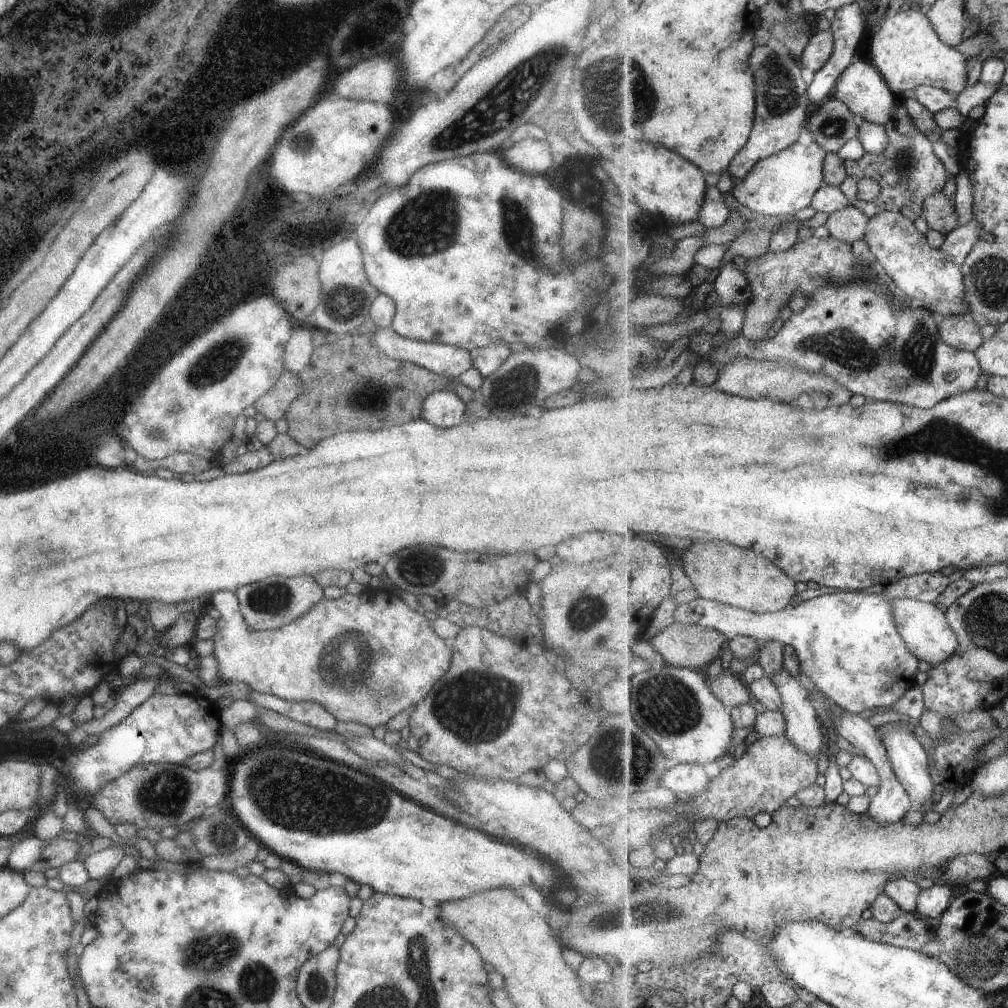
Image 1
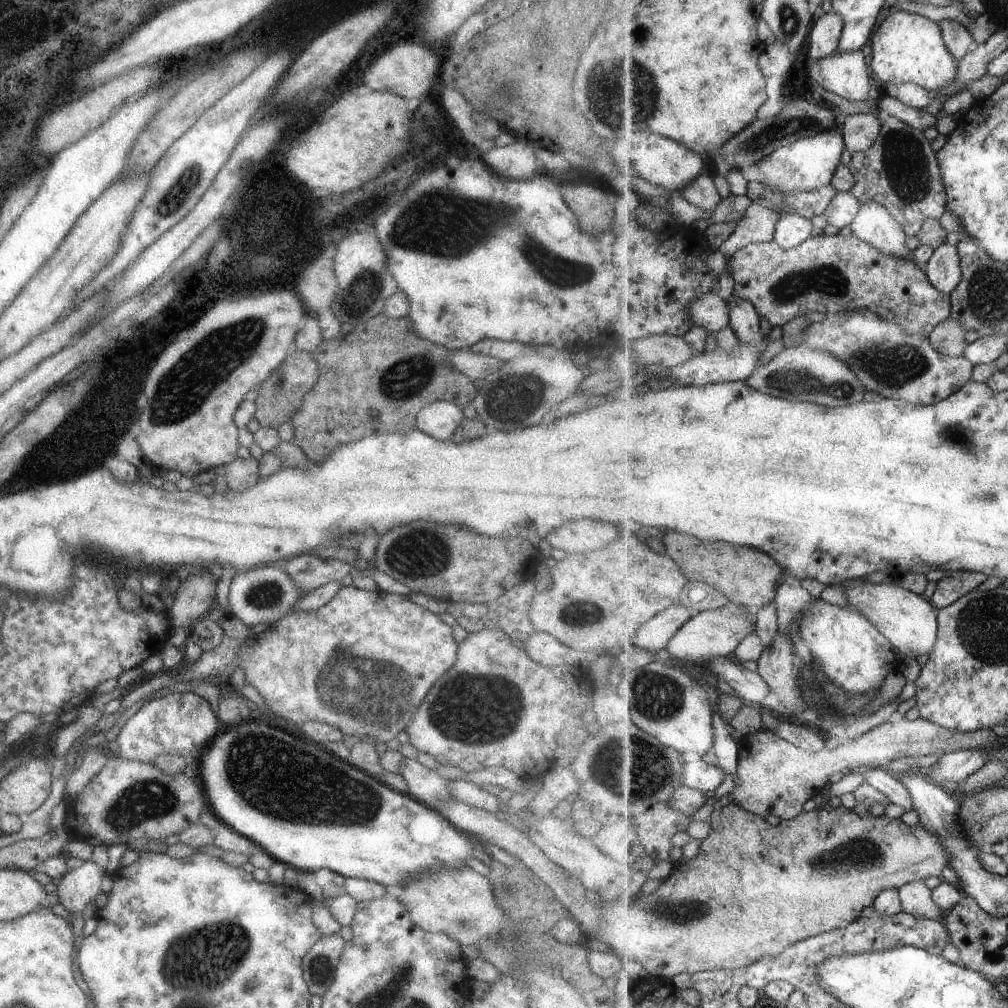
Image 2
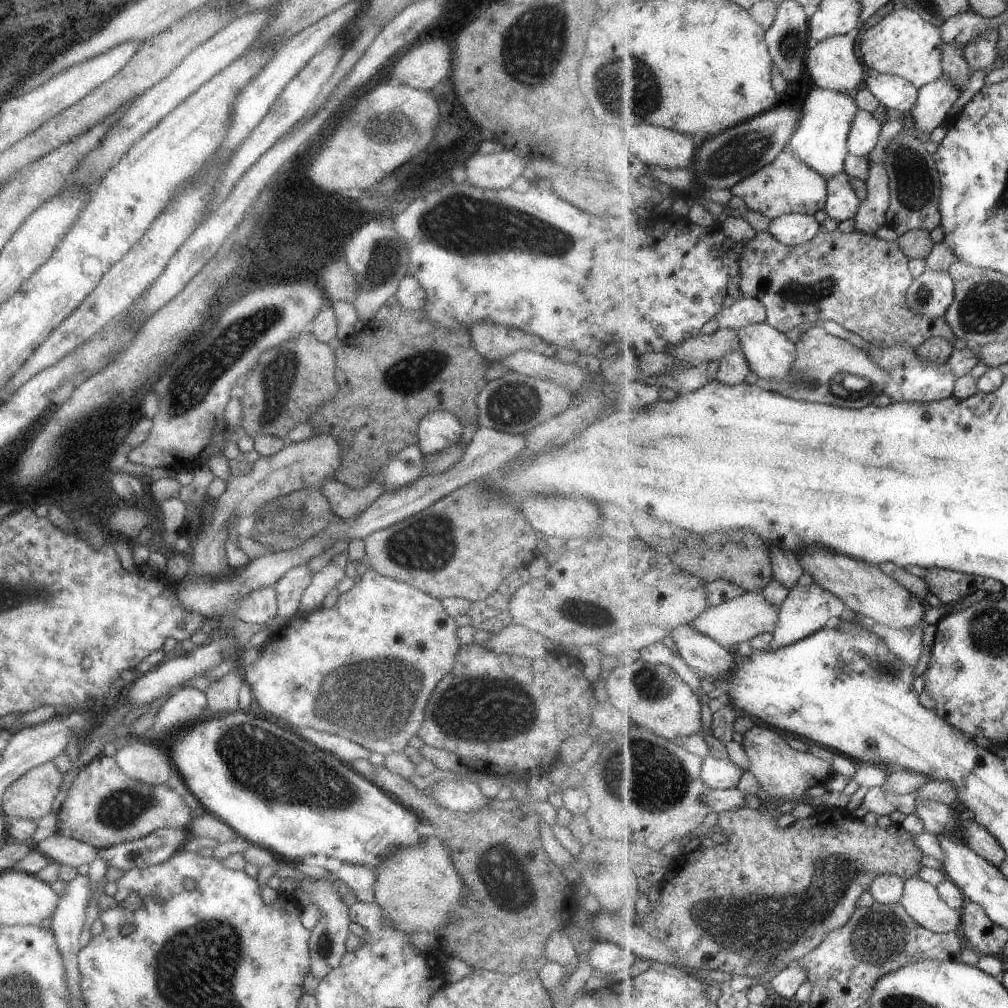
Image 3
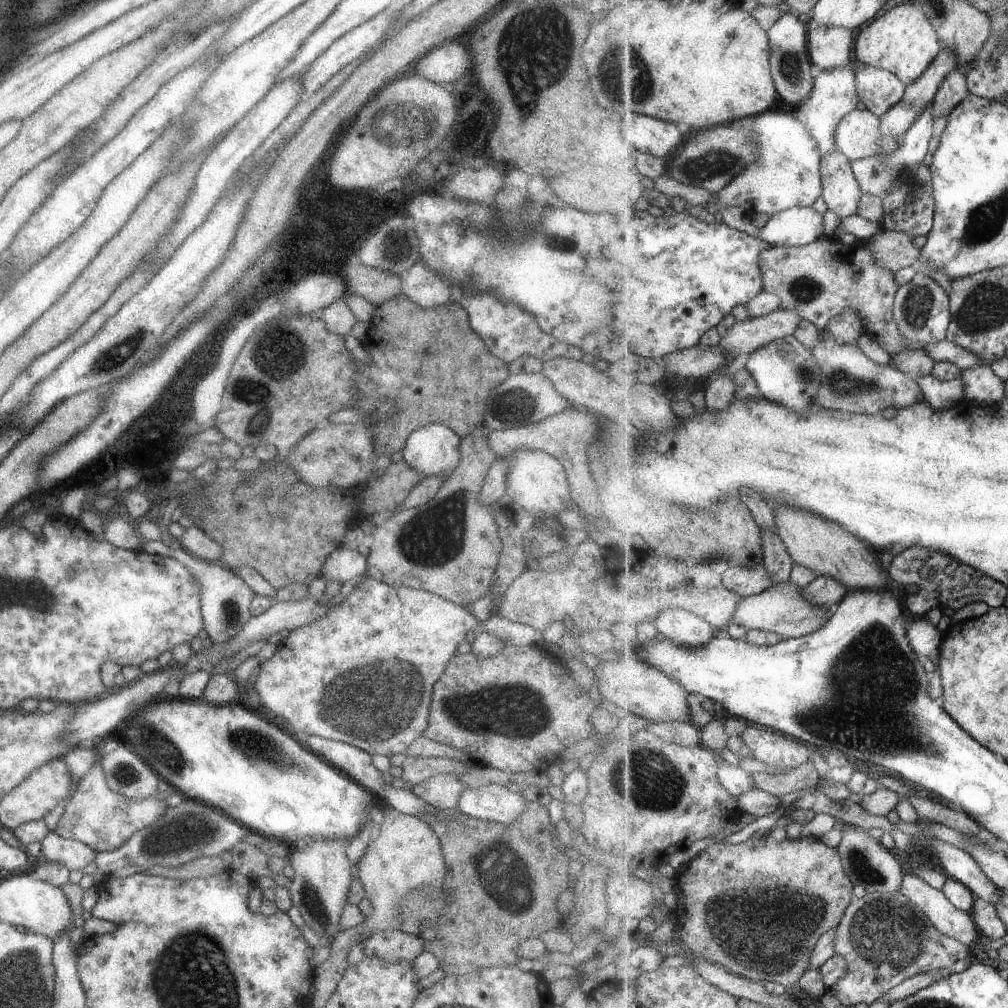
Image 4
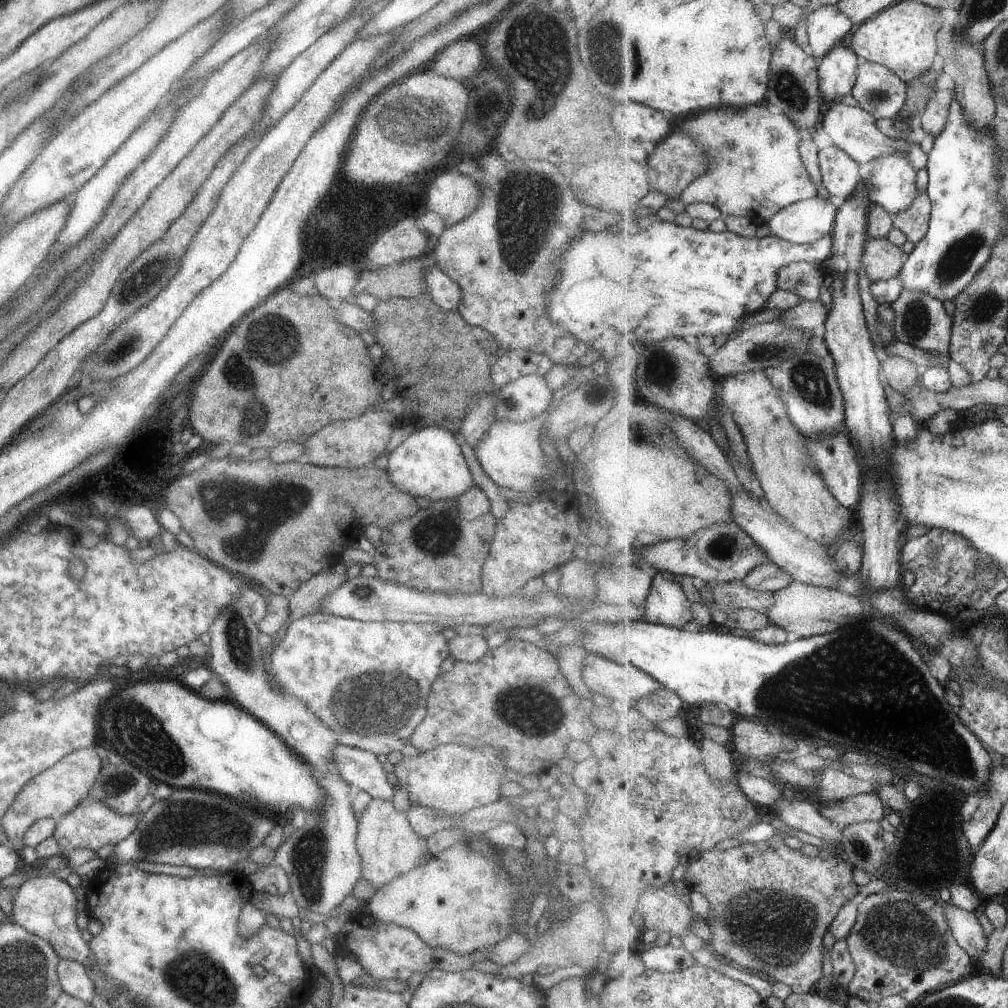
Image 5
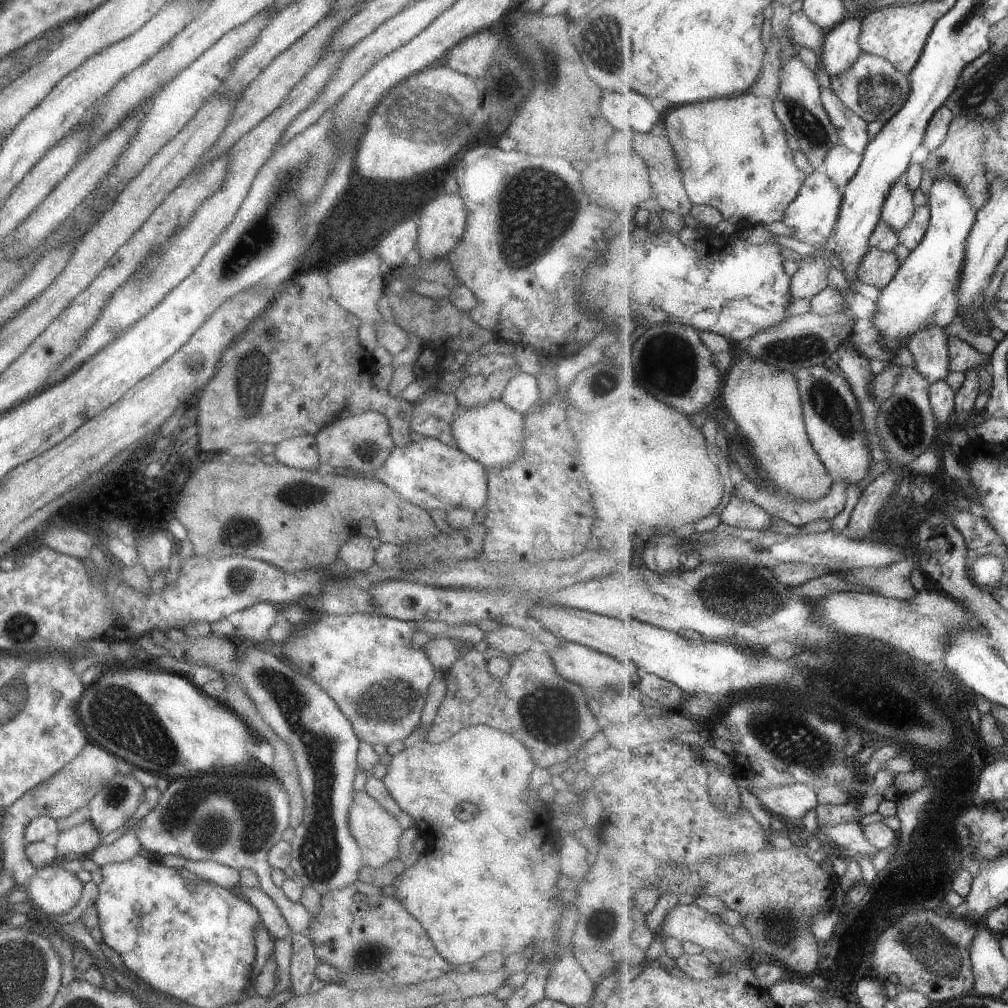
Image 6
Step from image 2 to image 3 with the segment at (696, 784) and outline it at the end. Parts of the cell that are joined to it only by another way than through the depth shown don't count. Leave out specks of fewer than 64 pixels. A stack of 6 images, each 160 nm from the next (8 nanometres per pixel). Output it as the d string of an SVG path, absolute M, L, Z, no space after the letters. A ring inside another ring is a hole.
M709 755L702 766L703 780L711 789L736 789L743 771L730 759L717 759Z

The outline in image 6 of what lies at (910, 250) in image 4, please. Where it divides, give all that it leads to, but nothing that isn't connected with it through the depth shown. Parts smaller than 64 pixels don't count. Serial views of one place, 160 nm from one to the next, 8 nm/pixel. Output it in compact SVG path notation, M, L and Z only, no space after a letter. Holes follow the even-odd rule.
M870 248L863 262L858 267L858 278L865 285L883 291L899 271L901 264L894 252L886 252L879 248Z

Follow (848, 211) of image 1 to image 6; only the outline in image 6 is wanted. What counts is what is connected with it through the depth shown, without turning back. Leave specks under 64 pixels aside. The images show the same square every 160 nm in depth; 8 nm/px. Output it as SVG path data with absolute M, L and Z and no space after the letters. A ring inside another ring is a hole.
M838 145L827 154L822 169L825 170L832 183L844 190L857 175L862 161L863 156L861 154L845 145Z

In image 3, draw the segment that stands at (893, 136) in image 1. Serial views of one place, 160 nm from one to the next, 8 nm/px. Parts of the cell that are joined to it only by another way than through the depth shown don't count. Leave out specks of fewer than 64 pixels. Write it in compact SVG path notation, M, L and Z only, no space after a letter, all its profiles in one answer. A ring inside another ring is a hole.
M914 130L901 131L886 148L886 167L890 174L891 197L887 227L898 236L913 229L933 232L942 221L942 178L934 155L927 152L927 143L921 142Z

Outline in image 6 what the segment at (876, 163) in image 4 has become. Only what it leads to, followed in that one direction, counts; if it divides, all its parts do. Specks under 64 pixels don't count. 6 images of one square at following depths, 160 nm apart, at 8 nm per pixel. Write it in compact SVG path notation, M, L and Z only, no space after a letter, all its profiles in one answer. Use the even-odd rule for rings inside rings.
M901 178L894 184L886 199L886 205L882 209L882 220L899 234L911 223L915 211L913 194L907 188L904 178Z

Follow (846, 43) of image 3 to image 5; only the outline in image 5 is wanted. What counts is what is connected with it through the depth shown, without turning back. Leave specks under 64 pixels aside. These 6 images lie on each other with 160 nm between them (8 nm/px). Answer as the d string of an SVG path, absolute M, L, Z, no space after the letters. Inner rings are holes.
M837 3L822 5L807 16L807 34L813 55L823 58L834 46L847 40L853 33L854 20L843 12Z

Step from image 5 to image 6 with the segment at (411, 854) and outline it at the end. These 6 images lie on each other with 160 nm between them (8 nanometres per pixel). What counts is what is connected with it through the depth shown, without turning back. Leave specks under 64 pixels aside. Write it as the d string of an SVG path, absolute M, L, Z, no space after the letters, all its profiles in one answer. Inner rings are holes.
M352 790L352 792L353 798L351 798L351 806L347 814L347 828L349 828L349 834L357 842L357 846L361 848L364 865L369 868L379 868L395 858L400 858L397 846L403 830L397 820L387 810L383 810L375 800L367 796L364 790L363 792Z

